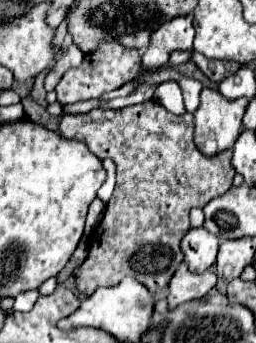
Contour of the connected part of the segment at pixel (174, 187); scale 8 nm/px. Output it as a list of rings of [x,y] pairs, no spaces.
[[[145,101],[123,109],[97,107],[83,115],[65,115],[59,123],[61,137],[83,141],[93,155],[99,159],[113,159],[117,165],[117,183],[111,201],[107,203],[105,215],[97,225],[89,241],[89,255],[75,275],[75,287],[81,295],[89,297],[97,287],[119,285],[123,277],[133,277],[143,281],[143,285],[153,293],[161,293],[171,281],[177,267],[183,263],[183,253],[179,249],[181,237],[189,231],[189,211],[193,207],[203,207],[211,199],[227,193],[235,171],[231,167],[231,151],[223,151],[217,157],[205,157],[193,143],[193,115],[185,113],[181,117],[169,113],[155,101]]]

